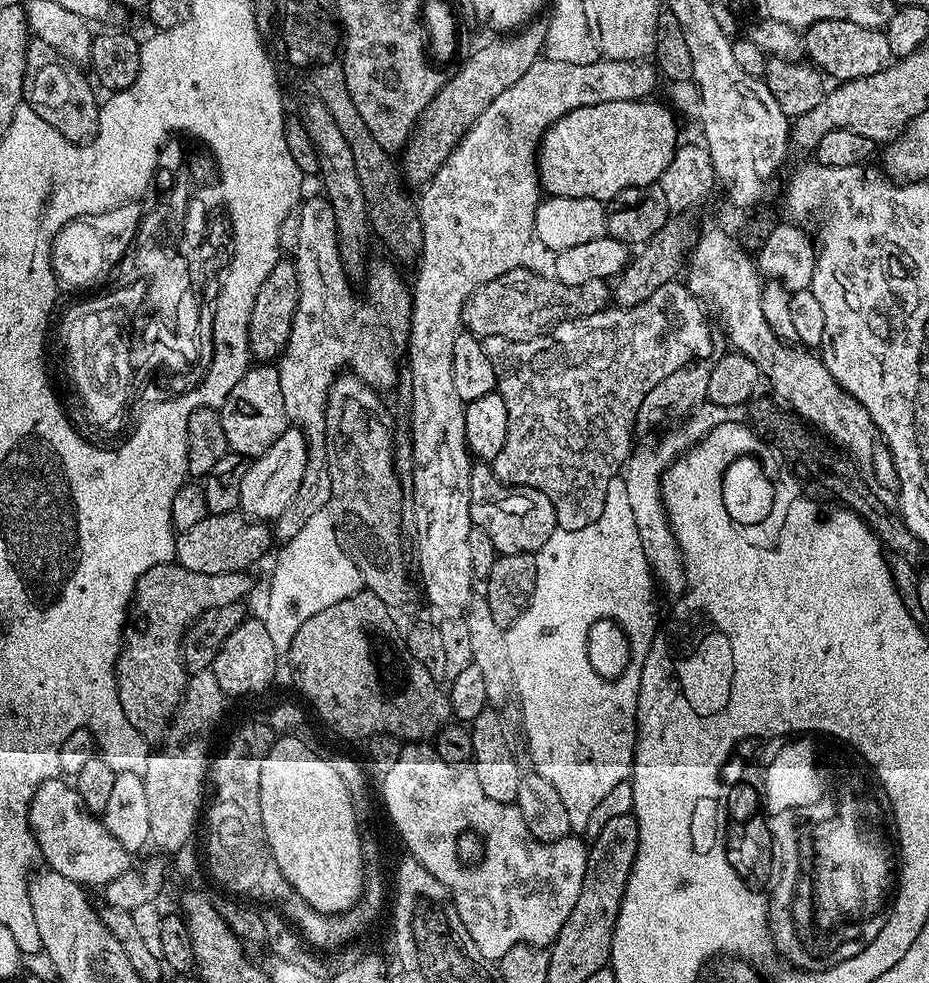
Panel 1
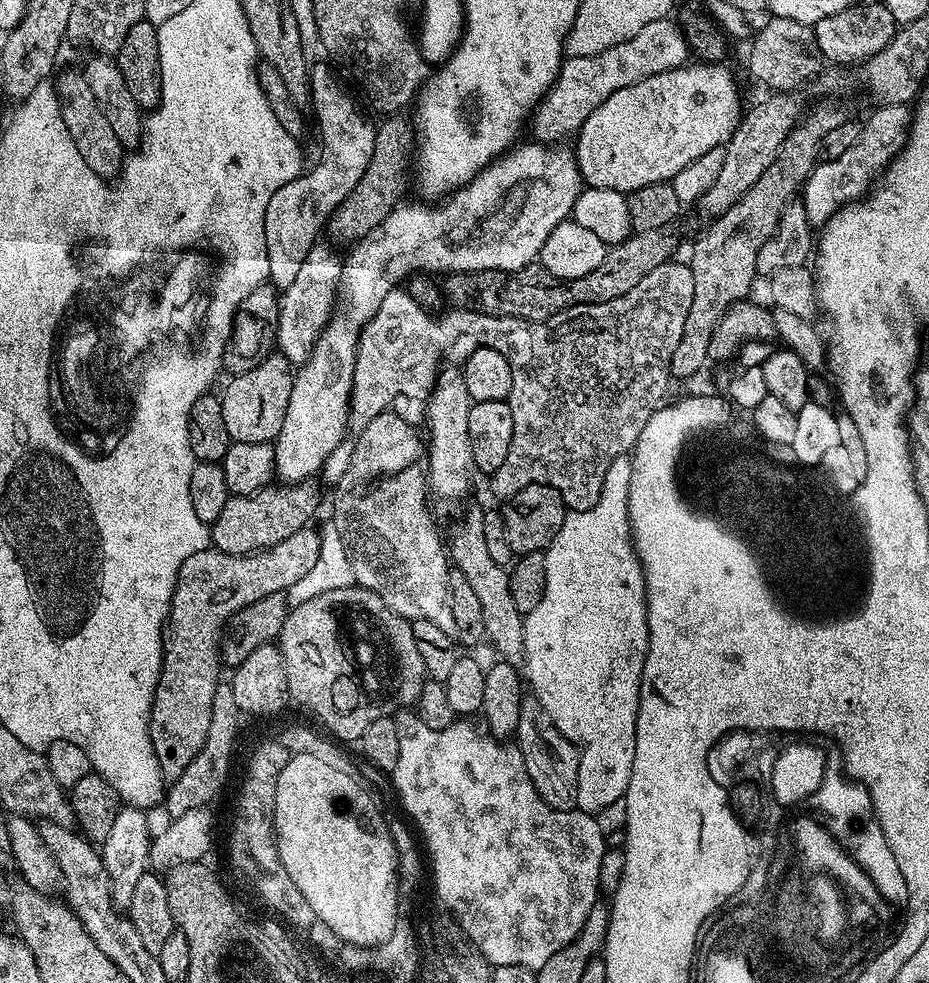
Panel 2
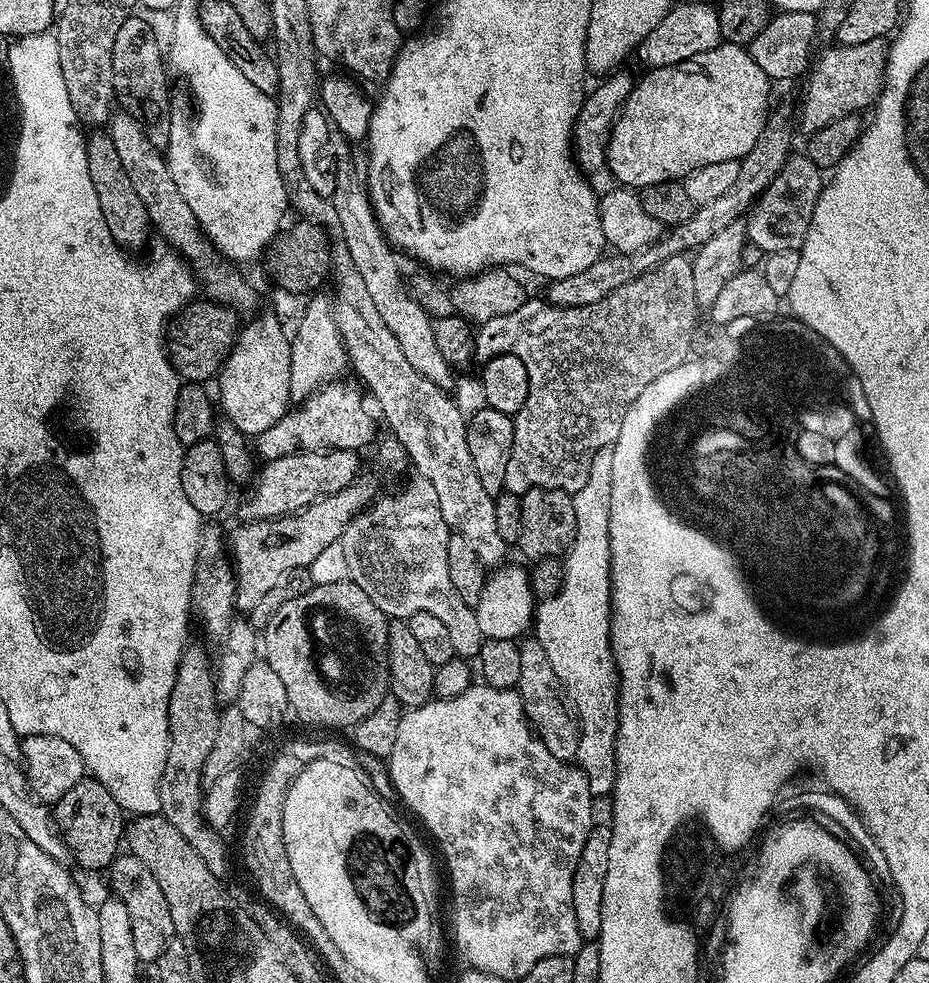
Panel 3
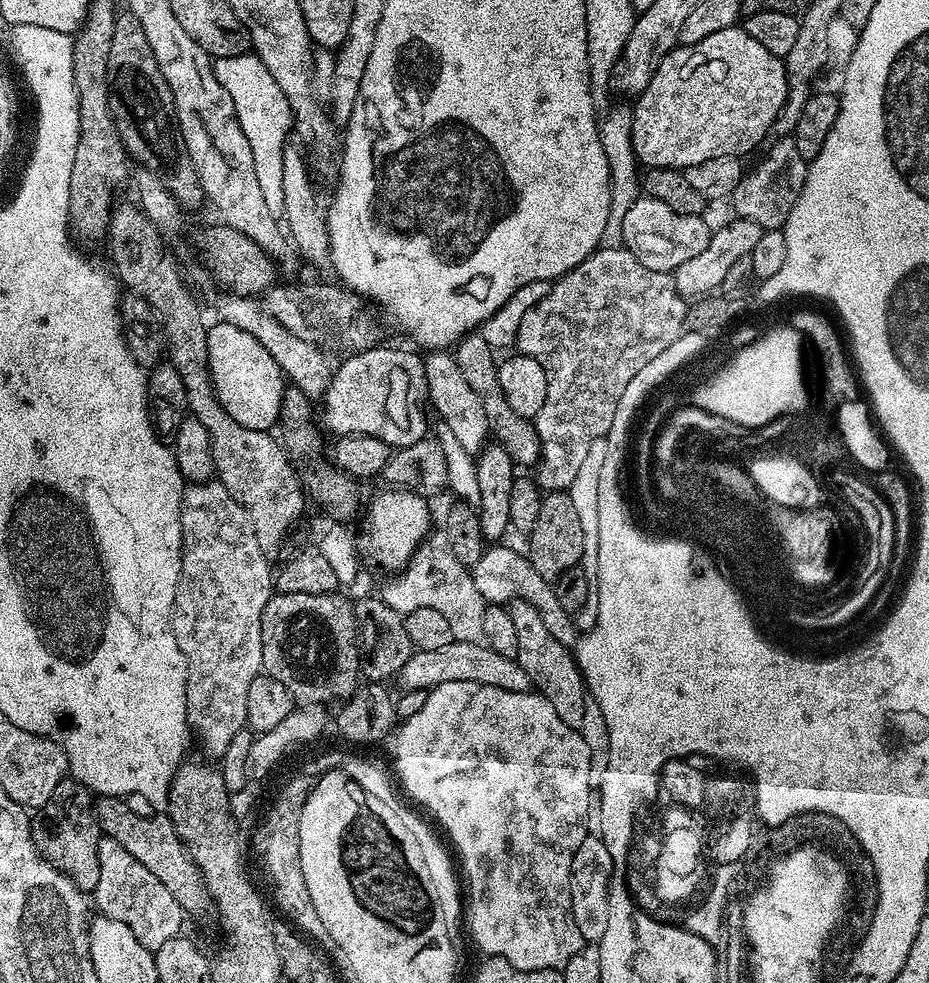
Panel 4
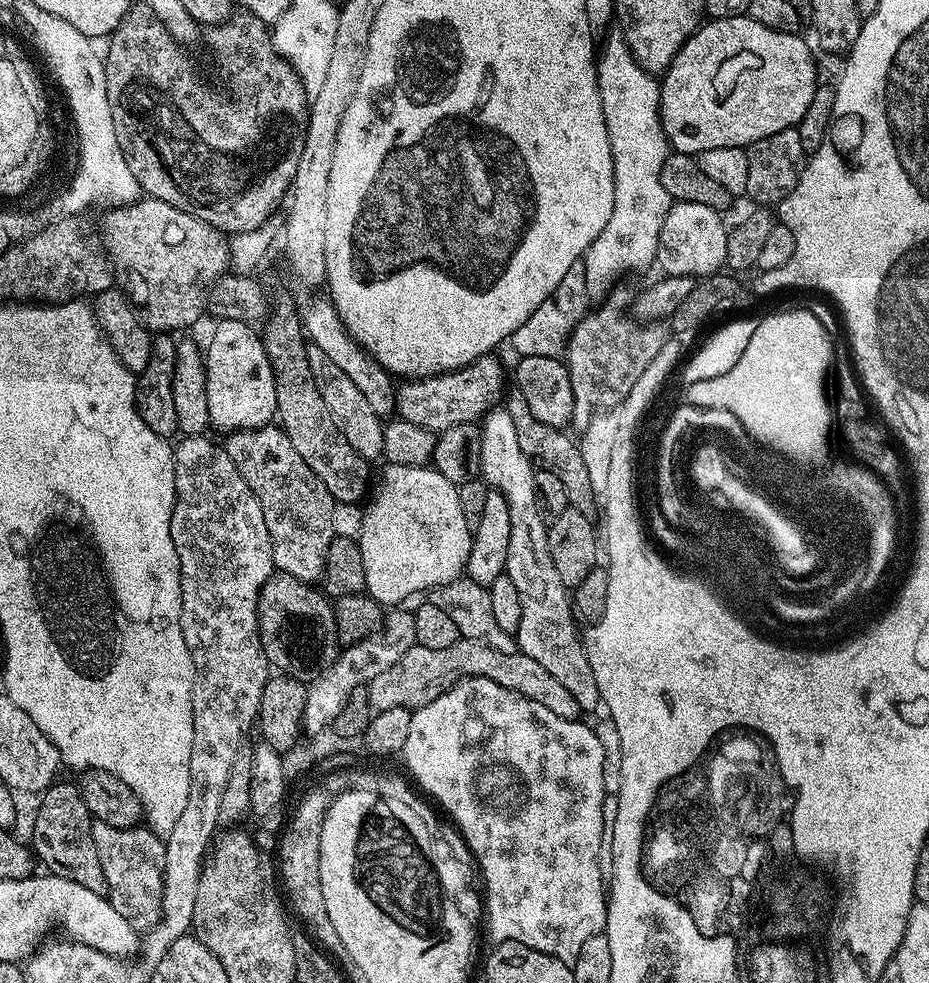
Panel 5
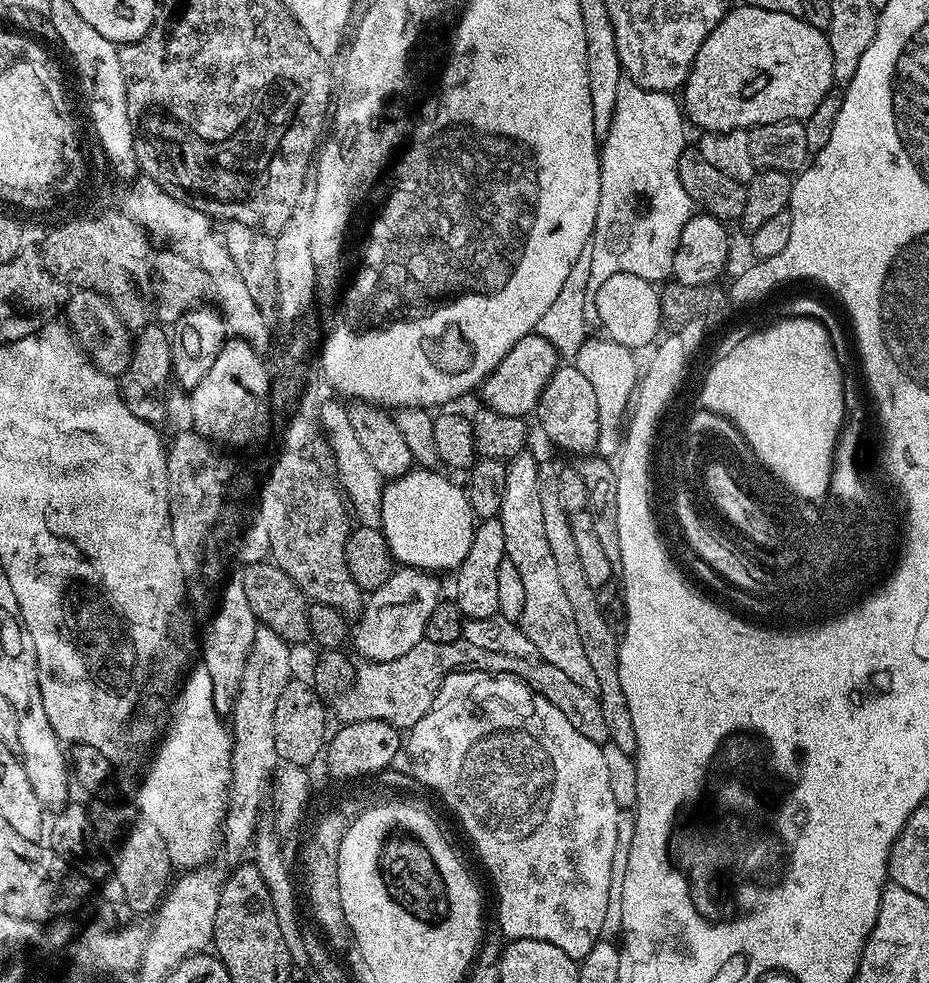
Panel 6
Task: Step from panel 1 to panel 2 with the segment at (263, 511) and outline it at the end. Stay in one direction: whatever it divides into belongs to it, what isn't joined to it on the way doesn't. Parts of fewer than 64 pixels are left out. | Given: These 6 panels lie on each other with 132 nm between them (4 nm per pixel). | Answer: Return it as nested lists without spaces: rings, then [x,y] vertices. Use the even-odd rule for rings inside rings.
[[[329,319],[329,324],[312,347],[306,363],[295,373],[286,415],[273,448],[275,475],[283,483],[303,483],[323,469],[326,458],[339,442],[347,439],[353,372],[360,333],[354,320]]]

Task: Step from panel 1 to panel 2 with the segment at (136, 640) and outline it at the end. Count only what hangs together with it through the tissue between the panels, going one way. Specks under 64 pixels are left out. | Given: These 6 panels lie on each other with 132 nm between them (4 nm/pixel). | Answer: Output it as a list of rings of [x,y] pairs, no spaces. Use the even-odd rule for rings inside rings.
[[[309,526],[298,530],[298,534],[290,534],[286,542],[278,542],[278,546],[264,548],[261,552],[252,552],[249,556],[226,554],[209,546],[198,554],[188,554],[186,562],[178,570],[176,589],[171,598],[172,605],[168,611],[164,633],[164,669],[160,672],[160,681],[152,699],[150,714],[150,740],[165,781],[177,780],[186,770],[186,766],[194,762],[194,758],[207,742],[211,707],[218,701],[214,694],[214,686],[222,684],[221,645],[225,625],[244,607],[276,593],[287,593],[288,589],[294,586],[294,582],[298,582],[298,578],[303,578],[310,571],[320,553],[320,532],[314,529],[315,527]]]

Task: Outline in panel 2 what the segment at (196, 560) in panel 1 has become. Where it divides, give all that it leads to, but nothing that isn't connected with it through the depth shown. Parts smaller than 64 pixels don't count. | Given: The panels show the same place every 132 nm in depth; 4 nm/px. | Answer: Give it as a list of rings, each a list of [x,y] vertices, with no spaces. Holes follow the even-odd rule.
[[[312,482],[285,483],[280,488],[269,486],[249,496],[229,495],[226,506],[222,506],[222,514],[210,526],[210,544],[219,552],[235,556],[249,556],[252,552],[261,552],[264,548],[278,546],[278,542],[286,542],[290,534],[298,534],[298,530],[309,527],[313,523],[312,515],[320,504],[320,496]]]

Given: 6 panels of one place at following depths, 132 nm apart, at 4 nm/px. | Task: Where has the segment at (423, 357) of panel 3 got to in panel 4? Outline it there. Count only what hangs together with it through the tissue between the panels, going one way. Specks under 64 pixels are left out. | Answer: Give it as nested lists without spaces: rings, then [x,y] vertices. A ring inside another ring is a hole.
[[[432,350],[424,356],[424,383],[430,402],[444,419],[443,423],[458,438],[466,453],[477,457],[484,451],[490,440],[490,429],[479,394],[470,388],[466,376],[459,369],[455,355],[448,350]]]

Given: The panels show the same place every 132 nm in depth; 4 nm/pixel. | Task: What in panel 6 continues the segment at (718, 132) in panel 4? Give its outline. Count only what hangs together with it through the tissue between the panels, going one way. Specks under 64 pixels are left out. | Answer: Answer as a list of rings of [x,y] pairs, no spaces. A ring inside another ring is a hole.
[[[744,2],[741,8],[729,7],[725,11],[723,18],[718,22],[718,26],[714,26],[714,30],[710,30],[706,42],[702,42],[702,46],[694,58],[692,68],[688,71],[688,77],[682,89],[682,111],[691,123],[693,120],[700,127],[700,130],[704,132],[729,132],[739,128],[745,130],[761,128],[767,124],[782,122],[783,120],[799,120],[803,122],[808,119],[810,114],[814,114],[814,109],[817,108],[818,102],[822,102],[822,98],[826,98],[826,94],[833,91],[833,74],[834,62],[830,58],[830,42],[825,29],[816,28],[811,22],[805,20],[803,16],[774,14],[774,10],[758,10],[750,2]]]

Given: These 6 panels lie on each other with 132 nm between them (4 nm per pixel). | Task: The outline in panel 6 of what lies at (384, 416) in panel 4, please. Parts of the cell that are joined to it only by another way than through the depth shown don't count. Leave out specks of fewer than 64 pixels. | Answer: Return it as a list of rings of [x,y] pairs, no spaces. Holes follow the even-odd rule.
[[[537,334],[527,336],[519,340],[510,350],[510,354],[506,354],[506,358],[502,358],[502,362],[484,379],[478,389],[478,396],[484,399],[483,407],[498,414],[527,417],[527,412],[528,415],[535,413],[542,390],[550,382],[557,367],[558,353],[554,345]]]

